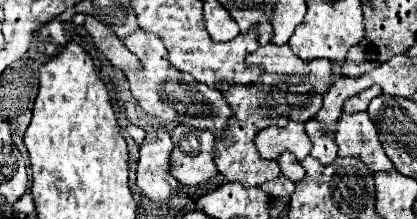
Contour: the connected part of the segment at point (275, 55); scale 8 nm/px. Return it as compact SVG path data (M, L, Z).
M287 44L261 46L245 60L249 66L261 66L263 76L247 86L227 82L221 82L217 86L225 102L231 106L233 116L227 122L223 134L215 140L215 166L227 180L237 180L249 188L261 186L263 182L281 176L277 162L259 160L253 138L271 124L287 124L289 120L307 122L321 108L323 92L327 92L327 88L331 88L335 82L335 72L329 60L311 60L311 64L303 64L303 60L299 60L299 56L295 56Z

